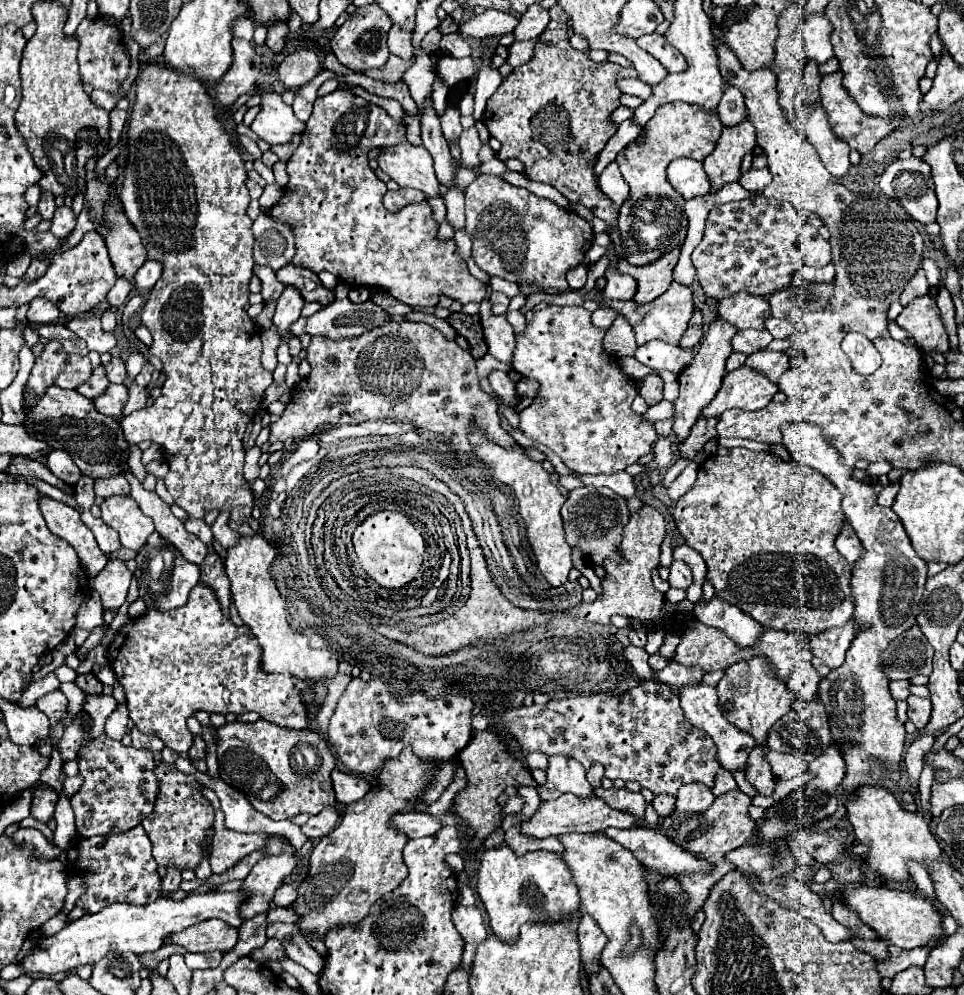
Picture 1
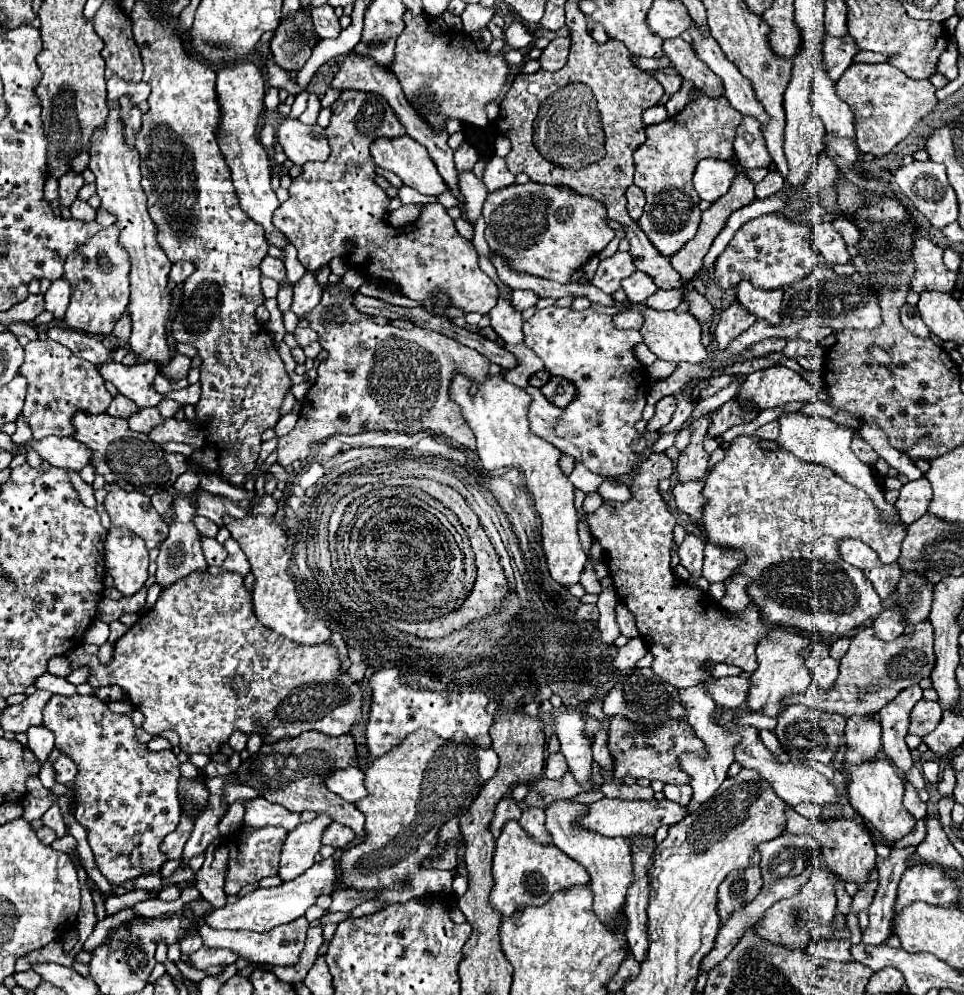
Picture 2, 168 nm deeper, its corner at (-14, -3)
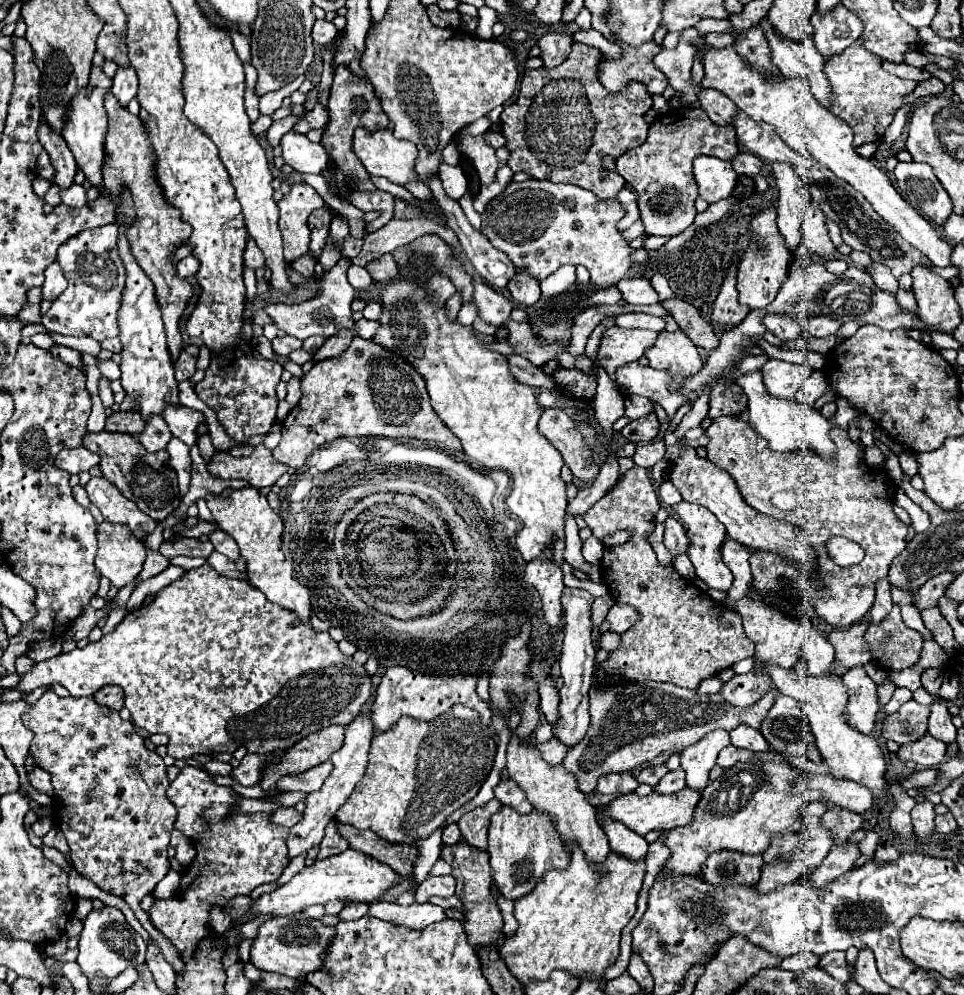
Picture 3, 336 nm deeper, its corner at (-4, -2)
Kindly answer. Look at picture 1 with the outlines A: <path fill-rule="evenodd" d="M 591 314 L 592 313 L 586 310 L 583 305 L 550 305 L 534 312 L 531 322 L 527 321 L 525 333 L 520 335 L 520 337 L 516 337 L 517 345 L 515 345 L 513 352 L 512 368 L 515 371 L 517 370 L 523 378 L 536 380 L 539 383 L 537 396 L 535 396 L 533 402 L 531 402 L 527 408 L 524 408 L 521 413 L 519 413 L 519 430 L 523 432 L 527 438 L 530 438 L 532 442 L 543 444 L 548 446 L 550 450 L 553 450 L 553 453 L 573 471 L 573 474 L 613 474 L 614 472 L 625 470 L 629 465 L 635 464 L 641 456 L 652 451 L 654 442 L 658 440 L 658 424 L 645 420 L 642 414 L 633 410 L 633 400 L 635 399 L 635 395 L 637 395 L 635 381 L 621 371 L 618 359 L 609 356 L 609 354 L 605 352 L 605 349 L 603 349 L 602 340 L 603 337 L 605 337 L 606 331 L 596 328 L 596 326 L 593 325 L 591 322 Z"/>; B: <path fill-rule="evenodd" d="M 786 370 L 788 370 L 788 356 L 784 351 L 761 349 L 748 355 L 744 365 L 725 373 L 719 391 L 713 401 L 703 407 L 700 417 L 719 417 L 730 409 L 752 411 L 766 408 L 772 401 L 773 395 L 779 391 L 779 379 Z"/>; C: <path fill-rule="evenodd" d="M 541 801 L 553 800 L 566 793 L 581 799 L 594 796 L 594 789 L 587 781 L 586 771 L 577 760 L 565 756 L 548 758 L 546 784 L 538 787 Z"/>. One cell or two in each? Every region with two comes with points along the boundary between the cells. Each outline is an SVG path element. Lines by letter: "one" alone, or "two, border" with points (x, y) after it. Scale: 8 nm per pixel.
A: one
B: two, border (744, 365), (762, 374), (777, 385)
C: one

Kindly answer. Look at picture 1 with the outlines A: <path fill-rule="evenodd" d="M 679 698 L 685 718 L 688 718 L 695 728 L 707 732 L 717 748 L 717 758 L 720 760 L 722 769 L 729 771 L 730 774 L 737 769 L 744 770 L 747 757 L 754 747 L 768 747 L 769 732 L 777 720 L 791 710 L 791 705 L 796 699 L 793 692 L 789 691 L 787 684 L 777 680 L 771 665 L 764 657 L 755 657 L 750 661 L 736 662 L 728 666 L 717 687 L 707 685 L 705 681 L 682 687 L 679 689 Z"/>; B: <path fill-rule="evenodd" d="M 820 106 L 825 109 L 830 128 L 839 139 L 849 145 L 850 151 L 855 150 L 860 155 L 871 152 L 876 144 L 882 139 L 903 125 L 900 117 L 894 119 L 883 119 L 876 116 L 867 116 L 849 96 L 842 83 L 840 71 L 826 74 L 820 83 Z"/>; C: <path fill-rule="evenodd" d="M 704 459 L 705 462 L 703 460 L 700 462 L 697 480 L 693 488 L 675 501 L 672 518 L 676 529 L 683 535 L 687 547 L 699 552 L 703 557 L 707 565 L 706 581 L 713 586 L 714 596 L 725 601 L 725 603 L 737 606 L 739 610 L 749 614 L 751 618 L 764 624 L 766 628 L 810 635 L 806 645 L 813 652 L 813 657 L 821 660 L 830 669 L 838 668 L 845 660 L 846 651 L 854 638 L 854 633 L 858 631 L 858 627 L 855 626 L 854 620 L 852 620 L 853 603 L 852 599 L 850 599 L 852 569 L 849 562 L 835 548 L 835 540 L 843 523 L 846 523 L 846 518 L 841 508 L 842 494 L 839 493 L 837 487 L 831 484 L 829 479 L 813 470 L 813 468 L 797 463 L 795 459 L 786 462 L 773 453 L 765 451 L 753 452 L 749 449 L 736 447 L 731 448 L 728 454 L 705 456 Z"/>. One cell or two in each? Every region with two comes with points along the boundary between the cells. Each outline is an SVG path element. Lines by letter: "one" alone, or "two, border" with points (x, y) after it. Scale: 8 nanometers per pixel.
A: two, border (716, 687), (717, 704), (722, 715), (740, 731), (750, 735), (757, 745)
B: one
C: two, border (851, 619), (843, 625), (830, 627), (825, 631), (810, 635)

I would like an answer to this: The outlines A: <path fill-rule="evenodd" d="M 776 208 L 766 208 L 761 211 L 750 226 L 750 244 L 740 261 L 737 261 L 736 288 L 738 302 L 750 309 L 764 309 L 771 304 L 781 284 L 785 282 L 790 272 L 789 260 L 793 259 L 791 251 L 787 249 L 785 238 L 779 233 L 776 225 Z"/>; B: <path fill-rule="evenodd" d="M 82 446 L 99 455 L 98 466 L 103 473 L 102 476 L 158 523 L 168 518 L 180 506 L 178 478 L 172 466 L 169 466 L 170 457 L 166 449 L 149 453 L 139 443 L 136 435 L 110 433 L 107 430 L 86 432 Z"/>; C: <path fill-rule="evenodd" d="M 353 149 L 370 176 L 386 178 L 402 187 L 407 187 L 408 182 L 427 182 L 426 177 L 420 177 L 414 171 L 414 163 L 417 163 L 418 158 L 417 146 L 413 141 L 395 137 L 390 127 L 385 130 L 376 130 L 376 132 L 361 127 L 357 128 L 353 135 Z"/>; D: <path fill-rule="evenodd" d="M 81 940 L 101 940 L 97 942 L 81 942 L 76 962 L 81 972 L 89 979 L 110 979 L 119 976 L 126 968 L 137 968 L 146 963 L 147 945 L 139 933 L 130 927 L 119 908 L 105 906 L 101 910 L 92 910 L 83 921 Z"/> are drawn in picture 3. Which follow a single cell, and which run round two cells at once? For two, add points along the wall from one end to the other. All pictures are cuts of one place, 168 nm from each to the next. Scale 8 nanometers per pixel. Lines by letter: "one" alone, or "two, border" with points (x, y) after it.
A: one
B: one
C: one
D: one

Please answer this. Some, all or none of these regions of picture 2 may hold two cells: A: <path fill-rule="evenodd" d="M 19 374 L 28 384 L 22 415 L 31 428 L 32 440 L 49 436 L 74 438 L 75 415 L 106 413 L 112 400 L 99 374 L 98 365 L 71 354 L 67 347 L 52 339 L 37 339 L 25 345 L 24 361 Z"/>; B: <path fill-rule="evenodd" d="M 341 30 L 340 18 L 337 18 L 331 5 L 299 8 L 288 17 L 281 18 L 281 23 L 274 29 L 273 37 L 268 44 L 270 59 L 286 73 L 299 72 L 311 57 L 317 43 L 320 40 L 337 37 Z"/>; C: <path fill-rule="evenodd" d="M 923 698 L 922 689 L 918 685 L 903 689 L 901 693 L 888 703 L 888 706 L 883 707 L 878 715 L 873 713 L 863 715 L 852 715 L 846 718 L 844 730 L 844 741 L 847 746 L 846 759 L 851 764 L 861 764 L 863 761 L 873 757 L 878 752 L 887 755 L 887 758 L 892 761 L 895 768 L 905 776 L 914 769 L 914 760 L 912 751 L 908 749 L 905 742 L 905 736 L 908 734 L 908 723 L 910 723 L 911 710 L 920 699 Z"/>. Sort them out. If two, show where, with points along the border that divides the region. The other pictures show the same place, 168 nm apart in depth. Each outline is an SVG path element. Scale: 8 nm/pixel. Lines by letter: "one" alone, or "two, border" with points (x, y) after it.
A: one
B: two, border (312, 8), (310, 15), (313, 28), (320, 39)
C: two, border (877, 715), (876, 717), (881, 728), (881, 751)

